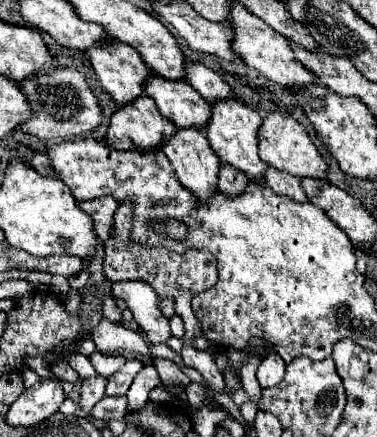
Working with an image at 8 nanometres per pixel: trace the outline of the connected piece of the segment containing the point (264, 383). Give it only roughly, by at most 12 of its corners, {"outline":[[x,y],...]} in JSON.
{"outline":[[269,354],[257,370],[261,388],[277,386],[285,362]]}

